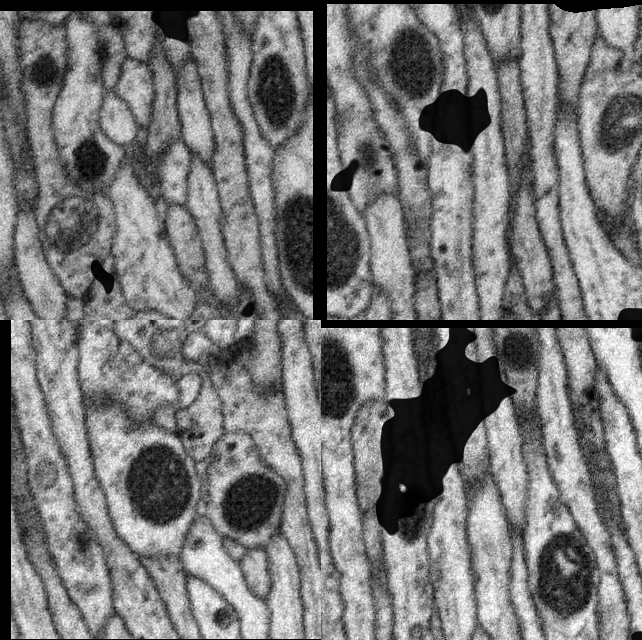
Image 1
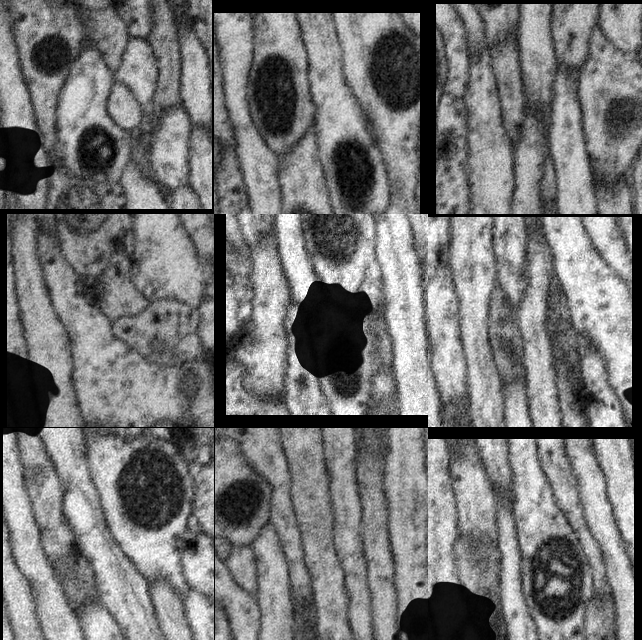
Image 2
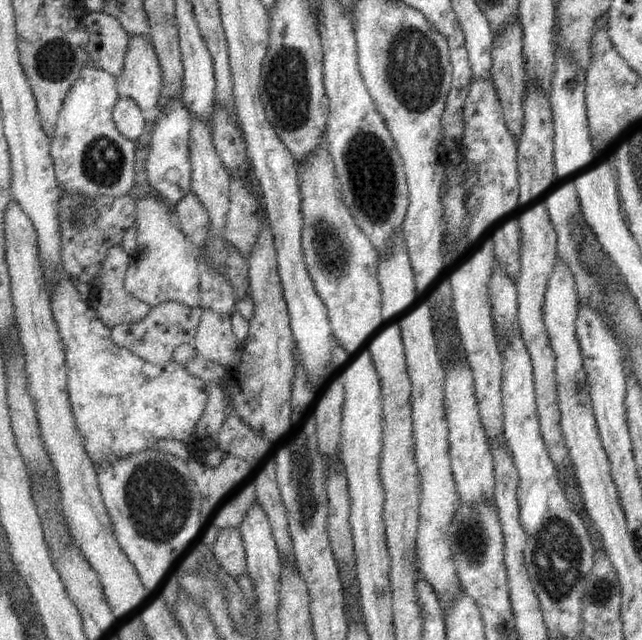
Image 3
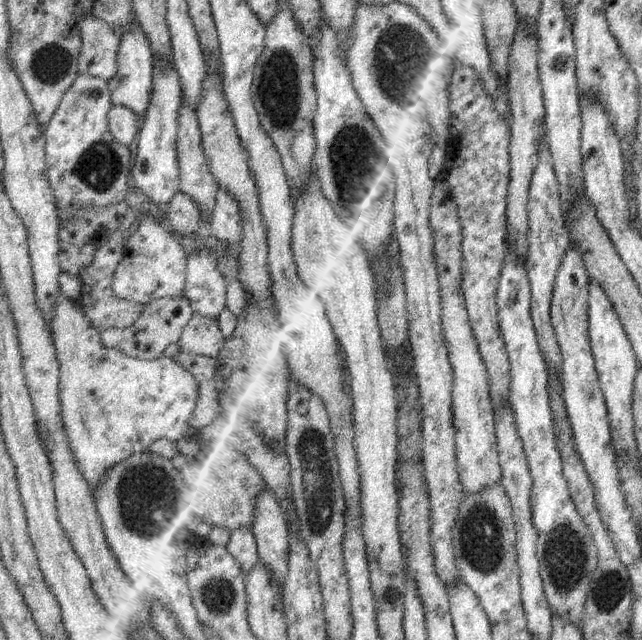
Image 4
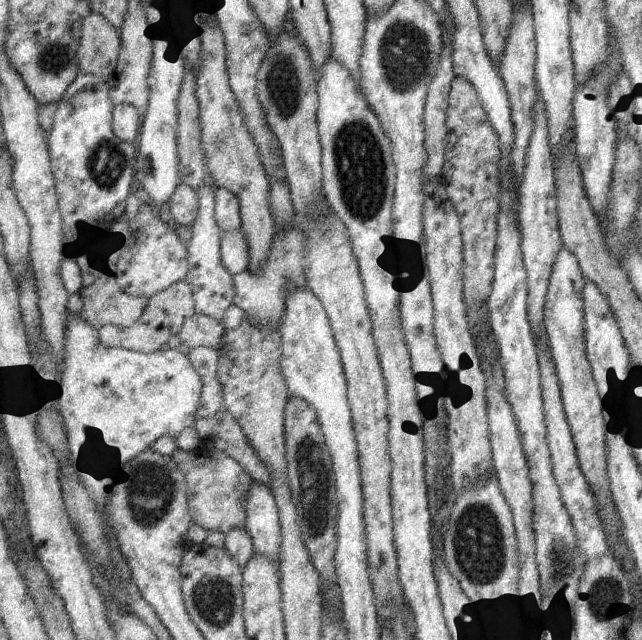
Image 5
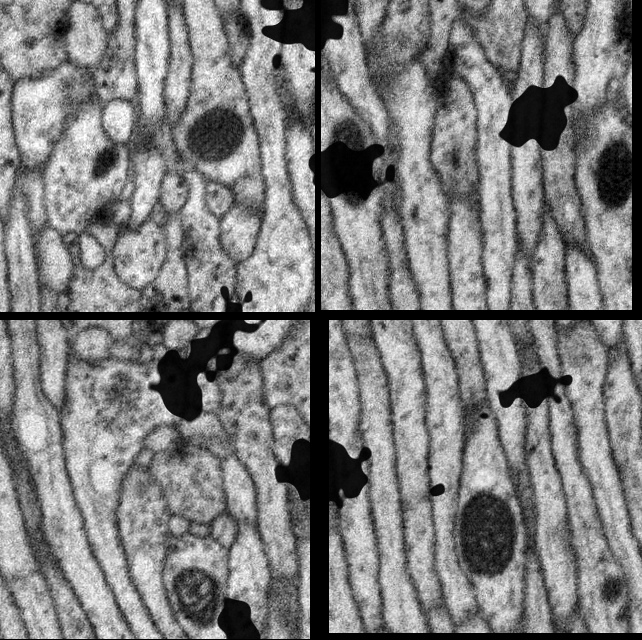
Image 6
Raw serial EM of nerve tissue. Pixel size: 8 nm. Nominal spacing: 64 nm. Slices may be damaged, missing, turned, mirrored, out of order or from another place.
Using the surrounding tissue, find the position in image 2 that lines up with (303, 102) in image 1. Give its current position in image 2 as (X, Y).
(303, 104)

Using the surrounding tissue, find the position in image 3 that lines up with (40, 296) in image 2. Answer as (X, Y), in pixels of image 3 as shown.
(36, 299)

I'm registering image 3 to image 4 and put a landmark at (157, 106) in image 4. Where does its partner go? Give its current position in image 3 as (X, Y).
(163, 103)

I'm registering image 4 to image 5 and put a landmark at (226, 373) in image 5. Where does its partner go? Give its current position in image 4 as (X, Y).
(224, 379)

